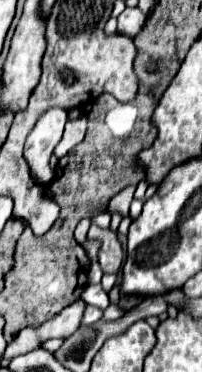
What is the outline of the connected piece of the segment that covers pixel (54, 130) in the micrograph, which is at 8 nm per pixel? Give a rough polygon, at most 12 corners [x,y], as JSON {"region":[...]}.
{"region":[[50,108],[30,132],[24,158],[38,184],[54,180],[50,156],[62,140],[66,112]]}

